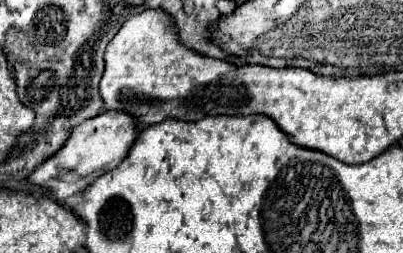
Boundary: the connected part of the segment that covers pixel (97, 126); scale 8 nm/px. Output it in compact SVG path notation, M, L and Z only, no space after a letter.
M103 111L97 117L87 119L75 129L71 129L63 149L59 149L55 157L49 157L39 169L35 169L35 173L31 173L27 181L39 187L45 187L53 199L63 201L75 193L85 191L87 185L91 185L91 181L115 169L127 157L127 151L133 145L131 141L135 141L137 133L139 129L133 117L129 117L127 113Z

